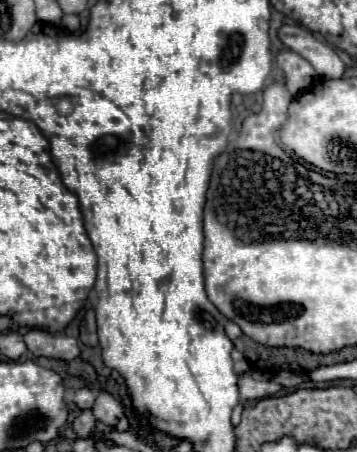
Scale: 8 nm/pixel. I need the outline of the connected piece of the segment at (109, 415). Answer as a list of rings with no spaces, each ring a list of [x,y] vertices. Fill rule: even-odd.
[[[100,392],[100,394],[98,394],[92,412],[94,412],[96,420],[102,422],[102,424],[106,424],[106,426],[114,426],[114,424],[124,416],[122,406],[120,406],[120,404],[114,400],[114,396],[110,396],[108,392]]]

